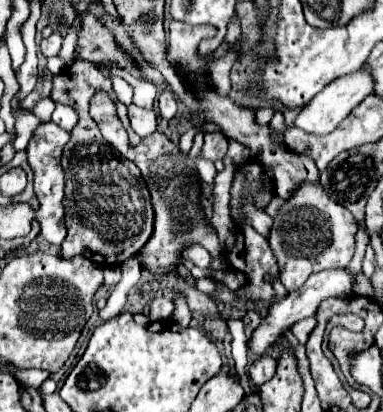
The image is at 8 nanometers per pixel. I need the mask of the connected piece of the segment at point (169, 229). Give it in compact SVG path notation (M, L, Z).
M155 132L143 138L135 148L129 148L127 158L141 170L155 210L153 234L137 254L139 262L149 270L149 274L159 280L161 276L175 272L175 278L181 278L175 268L181 260L181 254L193 244L203 246L211 256L221 256L217 230L207 222L207 216L201 208L201 178L197 168L191 166L189 156L183 154L179 146L173 144L167 136Z

